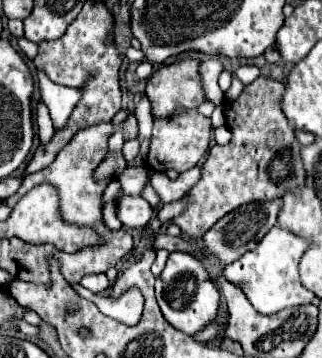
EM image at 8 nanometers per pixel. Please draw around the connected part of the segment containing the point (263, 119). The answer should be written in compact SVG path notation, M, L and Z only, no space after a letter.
M257 77L251 85L245 85L237 101L225 103L225 119L233 137L223 147L211 147L201 165L201 179L189 191L187 209L173 219L173 224L179 225L187 237L195 239L205 235L213 223L243 203L277 199L283 197L287 189L303 183L301 145L279 107L283 87L285 85L271 85L269 79Z

